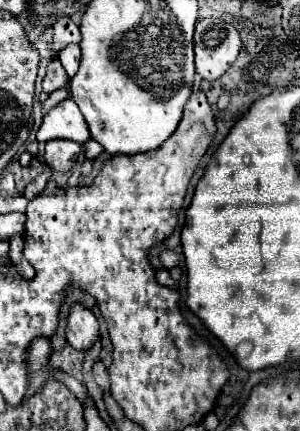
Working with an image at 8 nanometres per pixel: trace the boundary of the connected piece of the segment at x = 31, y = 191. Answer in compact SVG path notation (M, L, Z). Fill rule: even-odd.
M43 171L39 177L35 177L27 187L25 187L25 191L23 191L23 197L25 199L35 199L43 189L45 189L45 183L47 183L47 179L51 177L51 173L49 171Z

